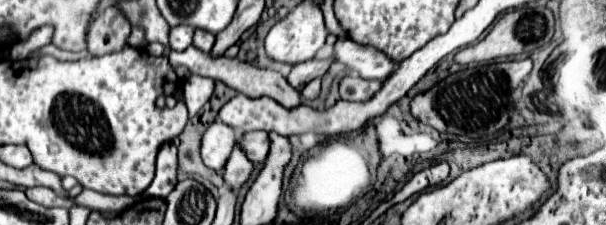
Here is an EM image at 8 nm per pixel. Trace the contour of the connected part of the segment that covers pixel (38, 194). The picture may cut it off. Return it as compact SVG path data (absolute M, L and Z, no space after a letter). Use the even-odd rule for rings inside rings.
M44 186L26 188L26 196L28 196L32 202L36 202L36 204L40 204L40 206L44 206L44 208L56 208L56 206L70 208L70 206L74 206L68 198L60 198L60 196L56 196L56 192L52 192L50 188L44 188Z

